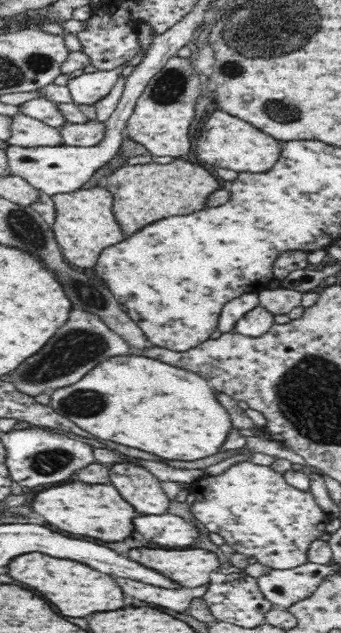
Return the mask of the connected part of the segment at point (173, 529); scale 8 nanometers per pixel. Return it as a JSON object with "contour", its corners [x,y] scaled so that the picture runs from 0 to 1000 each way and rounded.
{"contour":[[[493,810],[396,818],[390,840],[413,844],[425,856],[478,867],[543,867],[584,847],[584,839],[560,825]]]}

